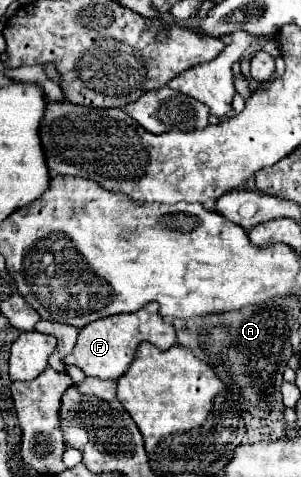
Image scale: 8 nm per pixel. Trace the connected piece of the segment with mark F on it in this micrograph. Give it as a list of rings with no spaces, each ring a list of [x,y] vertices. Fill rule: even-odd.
[[[158,304],[144,306],[134,314],[118,314],[114,318],[102,318],[98,322],[92,322],[90,326],[84,326],[80,330],[72,354],[64,358],[64,364],[74,364],[82,368],[86,376],[94,376],[102,380],[118,380],[120,376],[126,374],[142,342],[150,342],[160,350],[168,350],[176,344],[174,326],[160,316]]]

